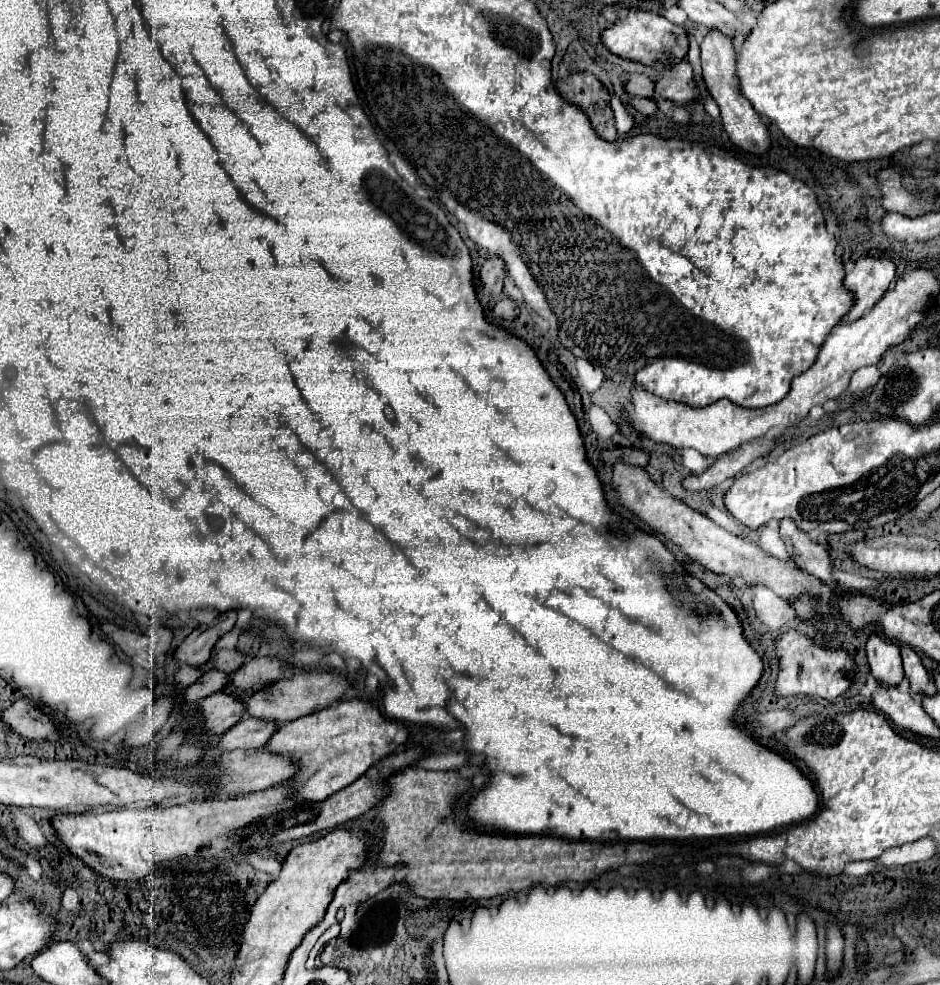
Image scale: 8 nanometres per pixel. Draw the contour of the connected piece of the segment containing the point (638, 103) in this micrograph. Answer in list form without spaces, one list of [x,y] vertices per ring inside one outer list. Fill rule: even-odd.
[[[632,98],[630,104],[644,116],[656,116],[656,112],[658,112],[658,106],[650,98]]]

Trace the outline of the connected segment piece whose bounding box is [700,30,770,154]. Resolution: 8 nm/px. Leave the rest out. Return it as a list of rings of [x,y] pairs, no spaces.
[[[708,32],[704,42],[700,44],[702,48],[702,68],[704,68],[704,82],[706,88],[710,92],[710,96],[716,100],[716,104],[720,106],[720,116],[722,116],[722,124],[724,130],[728,132],[730,140],[740,146],[746,152],[752,154],[764,154],[770,150],[770,136],[766,126],[760,122],[760,116],[756,114],[756,110],[752,108],[752,104],[742,96],[740,92],[740,84],[738,84],[738,76],[736,76],[736,52],[732,48],[732,38],[726,38],[722,34]]]

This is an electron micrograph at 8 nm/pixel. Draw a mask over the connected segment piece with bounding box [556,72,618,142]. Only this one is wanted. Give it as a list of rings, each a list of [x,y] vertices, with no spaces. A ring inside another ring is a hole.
[[[572,72],[568,78],[556,82],[558,92],[568,100],[578,104],[590,118],[594,130],[604,140],[616,140],[614,114],[610,108],[610,94],[606,86],[590,72]]]

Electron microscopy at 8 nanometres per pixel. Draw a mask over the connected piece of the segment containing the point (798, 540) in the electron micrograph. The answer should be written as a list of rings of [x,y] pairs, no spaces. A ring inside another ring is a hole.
[[[790,518],[780,522],[780,538],[784,540],[788,556],[796,562],[796,566],[800,566],[808,574],[820,578],[828,586],[834,586],[834,582],[830,578],[832,560],[830,560],[830,556],[822,544],[810,542],[808,534],[802,534],[794,526],[794,522],[790,522]]]

